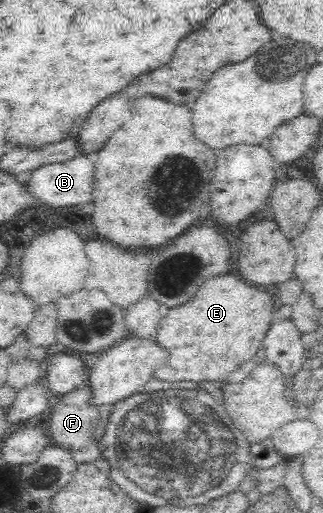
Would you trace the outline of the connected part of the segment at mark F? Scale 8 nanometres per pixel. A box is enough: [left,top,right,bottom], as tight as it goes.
[48,386,99,450]

